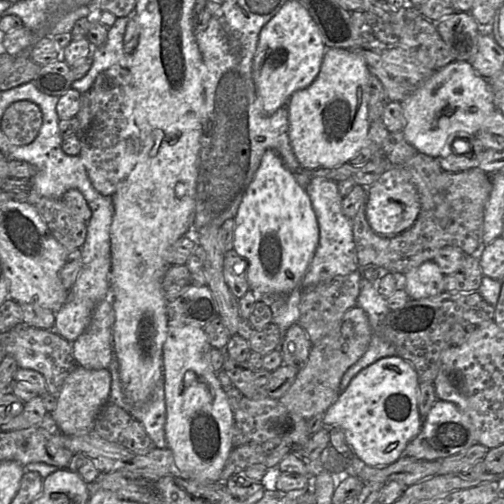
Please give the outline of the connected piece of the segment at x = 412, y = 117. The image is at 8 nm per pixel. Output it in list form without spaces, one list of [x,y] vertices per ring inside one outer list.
[[[452,61],[433,74],[402,103],[407,142],[418,153],[440,158],[451,137],[476,136],[497,110],[488,80],[480,76],[469,61]]]

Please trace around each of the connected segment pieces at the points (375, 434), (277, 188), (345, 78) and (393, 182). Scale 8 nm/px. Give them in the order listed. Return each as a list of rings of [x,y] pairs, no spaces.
[[[399,356],[382,358],[357,373],[323,414],[326,427],[343,430],[353,454],[367,466],[384,467],[396,462],[422,426],[418,408],[419,379],[408,361]]]
[[[268,149],[249,184],[234,217],[233,250],[247,261],[247,280],[257,301],[273,295],[287,295],[300,287],[319,242],[319,227],[311,200],[284,165],[279,154]]]
[[[327,48],[320,72],[307,88],[294,92],[288,102],[289,140],[298,162],[306,169],[330,169],[349,163],[360,150],[370,146],[368,119],[371,69],[357,52]]]
[[[389,167],[367,189],[366,218],[372,230],[379,236],[392,238],[410,229],[421,212],[420,198],[405,167]]]

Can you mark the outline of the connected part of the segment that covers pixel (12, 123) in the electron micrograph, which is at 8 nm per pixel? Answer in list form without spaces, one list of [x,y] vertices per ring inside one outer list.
[[[30,100],[12,103],[5,111],[1,129],[11,145],[24,146],[32,143],[42,126],[42,112]]]

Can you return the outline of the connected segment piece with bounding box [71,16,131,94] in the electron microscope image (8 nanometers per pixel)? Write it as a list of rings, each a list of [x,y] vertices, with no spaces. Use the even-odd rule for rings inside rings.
[[[130,16],[119,17],[115,23],[108,27],[107,40],[99,47],[93,47],[92,63],[88,72],[71,84],[71,88],[81,94],[87,93],[92,87],[97,75],[113,65],[130,68],[130,55],[124,52],[123,38]]]

